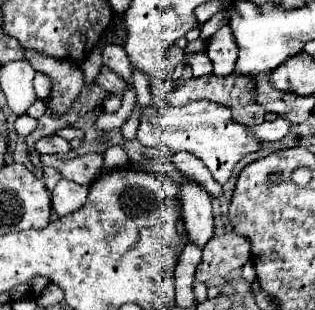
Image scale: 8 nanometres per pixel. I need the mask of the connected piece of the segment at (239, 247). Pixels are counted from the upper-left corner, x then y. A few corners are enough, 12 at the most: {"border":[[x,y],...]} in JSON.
{"border":[[234,231],[212,237],[196,279],[226,277],[250,259],[250,243]]}

